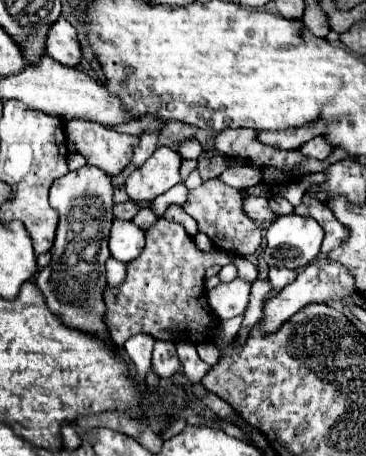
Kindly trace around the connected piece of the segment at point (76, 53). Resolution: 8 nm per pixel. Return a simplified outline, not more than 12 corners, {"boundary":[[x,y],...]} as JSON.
{"boundary":[[65,17],[47,37],[47,53],[63,67],[81,63],[77,31]]}

